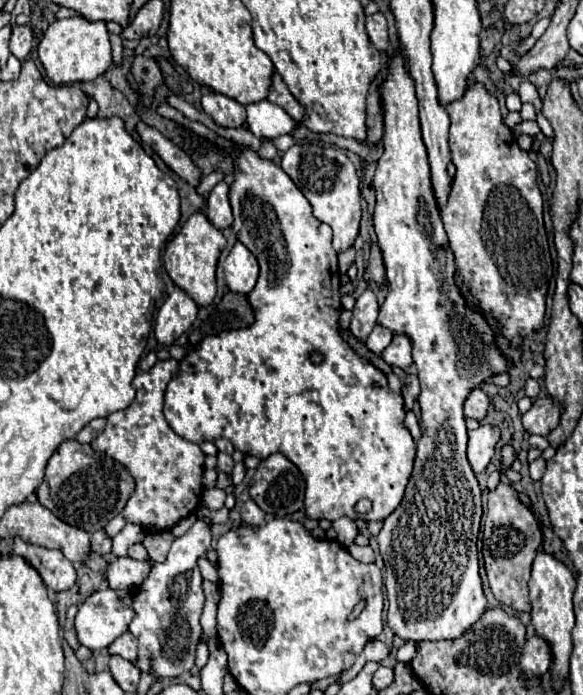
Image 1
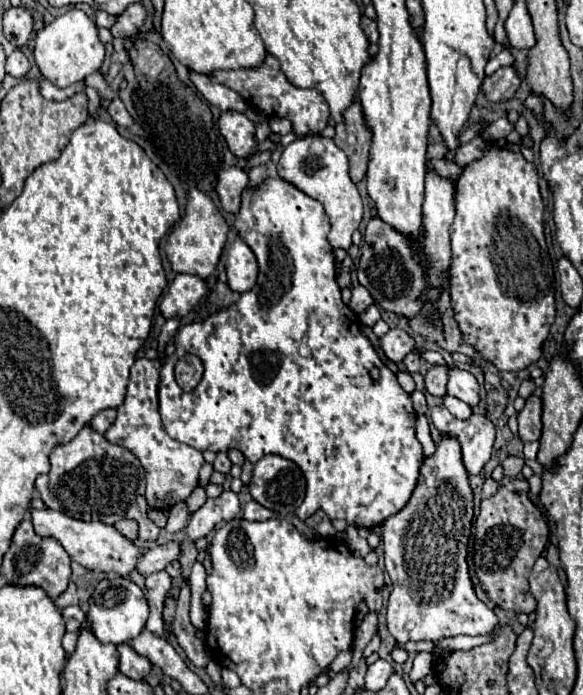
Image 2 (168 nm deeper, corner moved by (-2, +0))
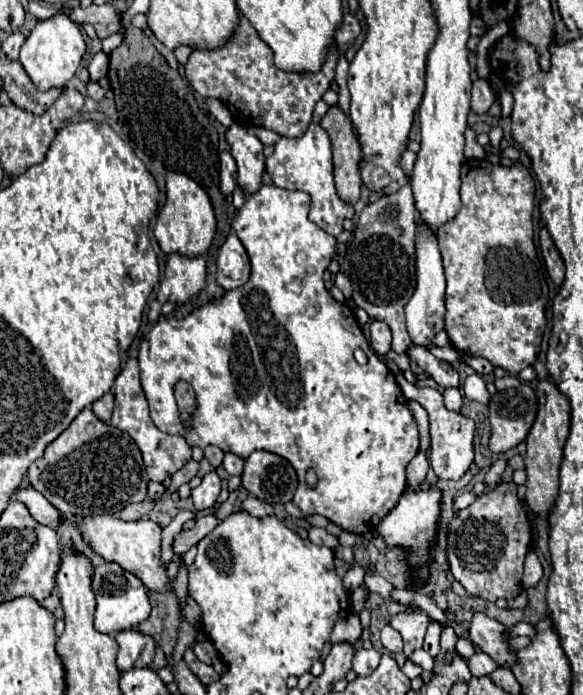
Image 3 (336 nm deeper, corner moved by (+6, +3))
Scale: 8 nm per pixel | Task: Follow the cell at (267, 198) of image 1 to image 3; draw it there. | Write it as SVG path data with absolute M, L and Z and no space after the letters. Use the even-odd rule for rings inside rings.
M263 186L257 194L247 196L243 208L237 212L237 216L233 220L233 232L239 236L239 240L243 242L249 258L253 260L249 282L245 286L237 288L237 290L225 292L225 296L221 300L213 300L213 302L193 310L189 316L185 316L181 320L161 318L151 328L151 332L145 336L145 340L141 342L141 348L139 348L137 360L139 360L139 370L141 370L141 386L143 386L143 392L149 400L151 418L161 432L185 436L189 446L205 448L207 444L213 444L213 446L219 446L223 452L231 452L231 454L237 454L241 458L247 458L255 450L267 450L267 452L279 454L285 460L289 460L291 466L297 472L299 486L297 486L297 492L293 496L293 504L303 514L307 514L307 516L309 514L321 514L347 532L365 534L365 532L373 532L379 526L379 522L391 512L391 508L397 504L397 500L401 498L401 494L405 490L405 468L419 450L419 432L417 432L417 422L415 422L411 410L407 408L407 398L403 396L403 392L401 392L399 384L395 382L395 376L389 372L389 368L369 348L369 344L367 344L367 340L365 340L365 336L363 336L363 332L357 324L355 312L347 304L337 302L323 284L323 272L329 268L333 256L337 254L337 240L333 236L329 236L327 232L323 232L319 226L315 226L307 218L309 202L311 200L305 192L283 190L283 188L277 188L277 186ZM355 348L361 348L367 354L369 362L365 366L355 362L355 358L353 358ZM179 380L193 384L193 390L197 394L197 410L193 414L189 432L185 430L185 426L179 420L179 410L177 410L175 396L173 396L173 386ZM307 468L313 468L315 474L317 474L317 484L313 488L307 486L307 482L305 482Z

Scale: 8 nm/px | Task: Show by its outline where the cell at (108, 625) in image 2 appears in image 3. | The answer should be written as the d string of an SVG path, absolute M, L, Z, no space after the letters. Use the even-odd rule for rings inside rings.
M103 562L93 572L93 592L97 594L97 610L95 610L95 630L103 634L115 634L119 630L133 630L137 628L151 612L149 596L145 584L131 572L115 564L115 562Z

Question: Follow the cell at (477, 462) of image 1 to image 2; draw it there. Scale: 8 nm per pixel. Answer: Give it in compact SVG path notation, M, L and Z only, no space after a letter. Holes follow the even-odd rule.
M443 405L431 411L431 419L441 433L449 433L459 439L463 463L469 475L479 475L485 463L491 459L495 443L495 425L483 415L471 415L465 421L455 419Z

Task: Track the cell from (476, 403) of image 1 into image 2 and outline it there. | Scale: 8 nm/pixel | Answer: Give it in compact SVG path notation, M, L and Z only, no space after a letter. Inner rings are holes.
M451 369L449 371L449 383L447 383L447 395L453 395L457 399L461 399L463 403L467 403L469 407L477 407L479 405L479 383L477 379L463 369Z

